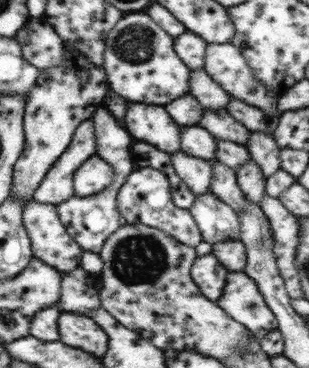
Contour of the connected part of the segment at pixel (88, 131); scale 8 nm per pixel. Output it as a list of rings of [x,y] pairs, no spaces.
[[[93,119],[81,122],[75,130],[71,144],[45,174],[31,200],[56,207],[71,200],[76,195],[75,173],[84,161],[96,155],[97,145],[97,130]]]

